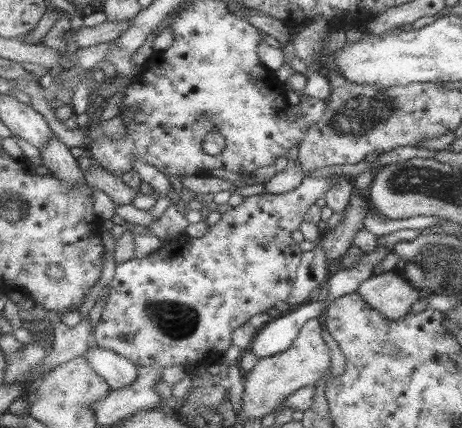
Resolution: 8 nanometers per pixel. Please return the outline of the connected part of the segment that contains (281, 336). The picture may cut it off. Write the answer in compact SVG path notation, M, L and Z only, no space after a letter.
M329 300L302 302L290 312L270 318L264 326L256 330L248 350L258 359L287 350L303 324L310 318L321 317L329 303Z

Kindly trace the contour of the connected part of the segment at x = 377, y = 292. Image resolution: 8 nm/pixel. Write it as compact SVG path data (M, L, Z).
M396 269L371 275L357 285L356 293L387 320L403 318L411 305L423 297L421 291L412 288Z

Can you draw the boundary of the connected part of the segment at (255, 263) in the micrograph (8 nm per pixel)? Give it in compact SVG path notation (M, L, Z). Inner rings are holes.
M327 175L324 178L304 176L299 186L289 192L283 194L265 192L263 194L245 197L245 200L243 200L239 206L227 208L225 212L220 214L220 219L212 226L209 226L207 232L202 237L191 238L184 233L179 237L165 240L156 251L153 251L147 256L133 258L115 264L114 275L109 283L107 302L102 308L102 312L95 327L92 328L94 330L92 338L95 346L107 348L115 352L118 356L123 356L126 360L135 364L137 368L141 366L154 366L155 368L162 369L164 367L172 367L173 365L183 365L187 370L191 370L192 368L218 361L221 353L225 352L228 346L231 346L231 332L233 332L235 328L246 324L247 320L254 314L259 314L259 312L267 313L269 308L275 308L275 302L280 300L286 302L289 293L291 293L291 287L293 287L295 269L299 264L299 258L302 253L299 249L299 245L296 245L291 239L291 231L297 230L299 224L302 223L302 215L305 214L306 209L313 205L317 198L323 198L323 193L331 187L329 181L331 181L333 177L337 179L337 177L341 177L341 175Z

